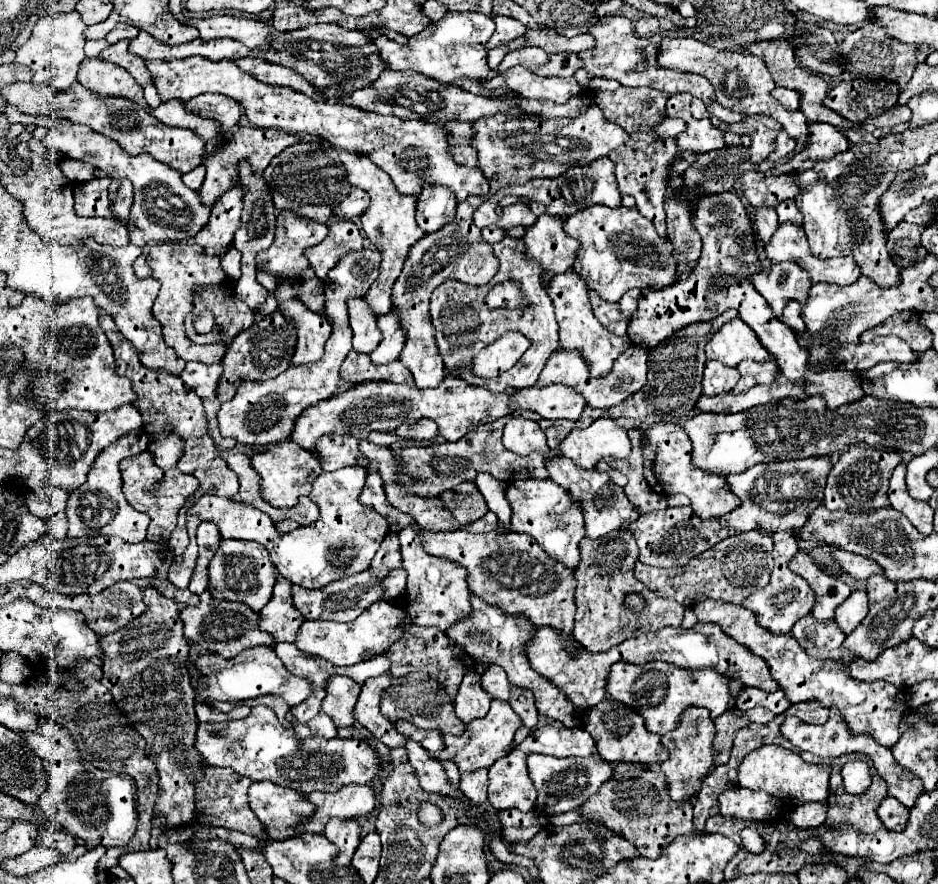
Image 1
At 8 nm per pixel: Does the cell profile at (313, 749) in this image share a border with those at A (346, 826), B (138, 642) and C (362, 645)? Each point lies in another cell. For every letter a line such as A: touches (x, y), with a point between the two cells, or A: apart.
A: apart
B: touches (196, 747)
C: apart

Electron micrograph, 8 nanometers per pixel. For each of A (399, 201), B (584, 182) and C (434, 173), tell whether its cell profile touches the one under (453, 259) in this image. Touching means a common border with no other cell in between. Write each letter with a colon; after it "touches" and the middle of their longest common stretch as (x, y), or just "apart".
A: touches (402, 269)
B: touches (472, 216)
C: touches (471, 195)

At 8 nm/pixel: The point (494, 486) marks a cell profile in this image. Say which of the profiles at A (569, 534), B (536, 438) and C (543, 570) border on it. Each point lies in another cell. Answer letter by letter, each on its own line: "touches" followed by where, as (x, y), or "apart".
A: touches (510, 507)
B: apart
C: touches (504, 532)

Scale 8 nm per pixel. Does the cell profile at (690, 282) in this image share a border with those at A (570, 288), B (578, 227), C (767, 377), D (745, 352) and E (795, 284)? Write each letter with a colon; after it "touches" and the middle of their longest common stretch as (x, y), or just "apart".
A: touches (629, 337)
B: touches (661, 288)
C: touches (776, 365)
D: touches (756, 336)
E: touches (762, 295)

